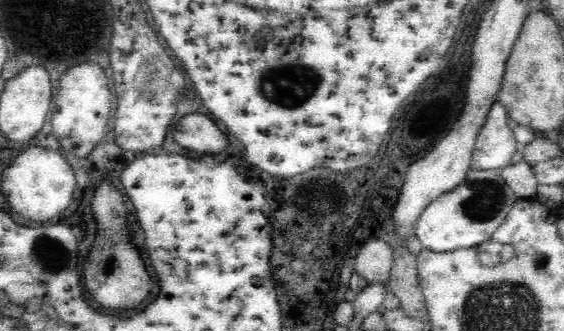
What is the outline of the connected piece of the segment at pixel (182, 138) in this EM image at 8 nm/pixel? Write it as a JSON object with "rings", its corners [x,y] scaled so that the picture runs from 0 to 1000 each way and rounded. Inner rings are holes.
{"rings":[[[353,338],[328,344],[314,369],[307,411],[317,441],[339,447],[346,459],[385,465],[402,447],[402,411],[378,375],[374,356]]]}

